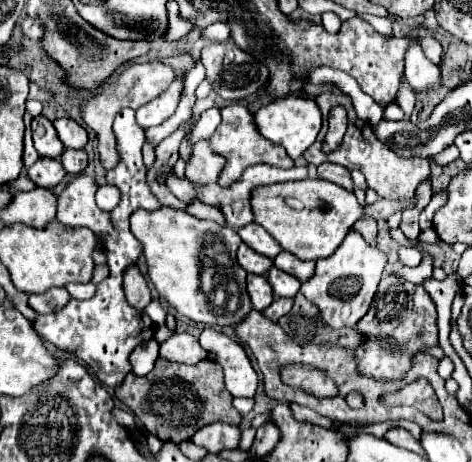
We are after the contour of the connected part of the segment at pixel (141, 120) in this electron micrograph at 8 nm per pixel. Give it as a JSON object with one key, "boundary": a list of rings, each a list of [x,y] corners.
{"boundary":[[[177,76],[175,82],[169,86],[167,92],[163,92],[159,98],[151,100],[147,106],[136,110],[136,121],[143,126],[159,126],[163,124],[177,108],[179,104],[179,94],[181,94],[181,88],[183,88],[183,78]]]}

